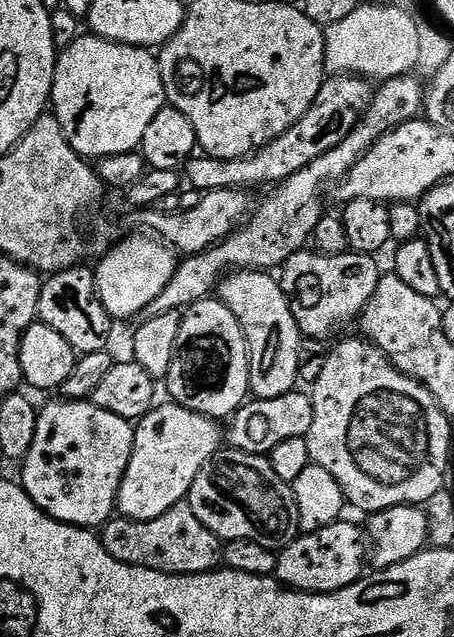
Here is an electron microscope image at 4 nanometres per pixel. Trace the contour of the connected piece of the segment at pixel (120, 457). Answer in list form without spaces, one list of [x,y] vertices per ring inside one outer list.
[[[90,401],[59,402],[48,403],[39,408],[38,429],[34,429],[34,445],[30,445],[30,453],[26,453],[22,461],[21,467],[24,468],[18,476],[19,482],[24,492],[52,519],[68,523],[72,527],[103,528],[116,511],[118,489],[132,456],[136,432],[129,420],[114,413],[106,413],[106,409],[98,409],[98,405]]]

